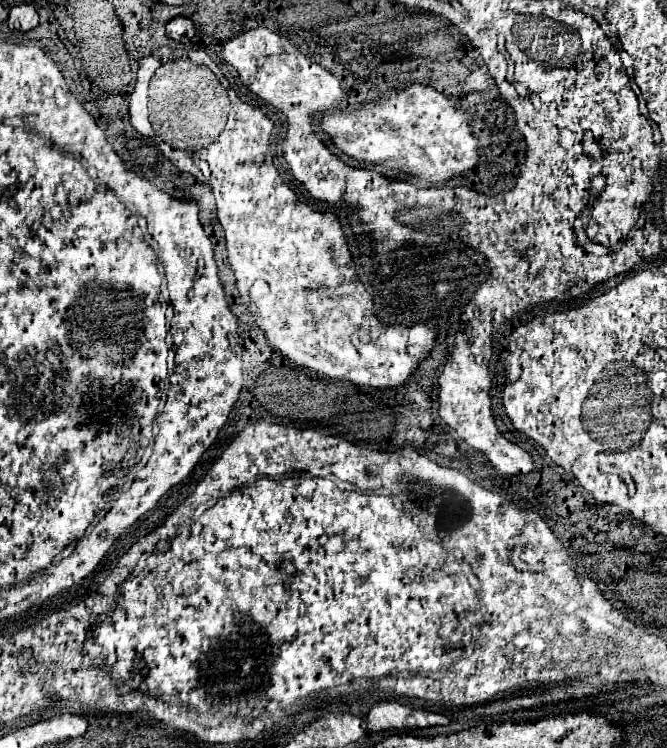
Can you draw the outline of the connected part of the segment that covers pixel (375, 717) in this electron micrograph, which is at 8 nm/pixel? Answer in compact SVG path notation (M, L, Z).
M378 702L368 712L368 730L382 732L382 730L400 730L406 728L406 719L411 709L398 702Z

